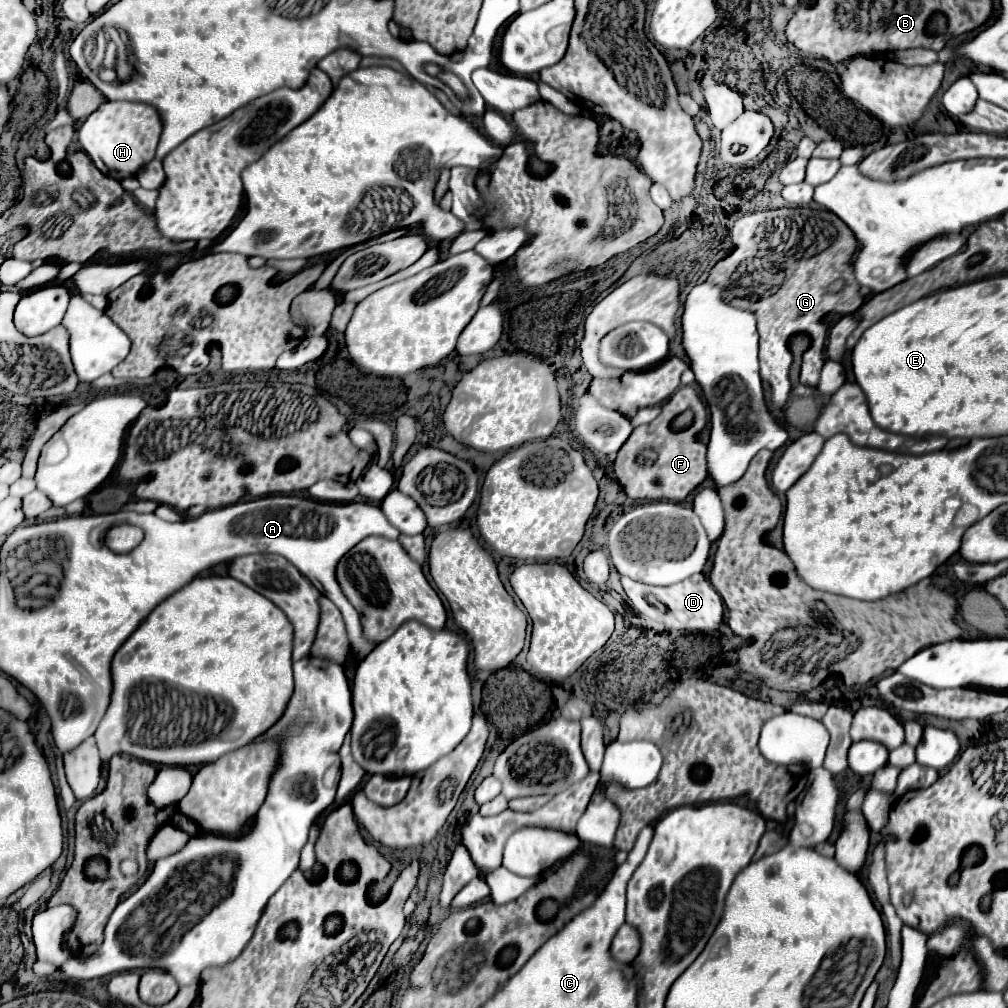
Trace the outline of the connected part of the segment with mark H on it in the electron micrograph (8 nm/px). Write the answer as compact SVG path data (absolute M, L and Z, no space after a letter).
M102 102L80 126L78 142L94 166L116 180L134 176L154 158L162 134L162 120L154 106L142 102Z

